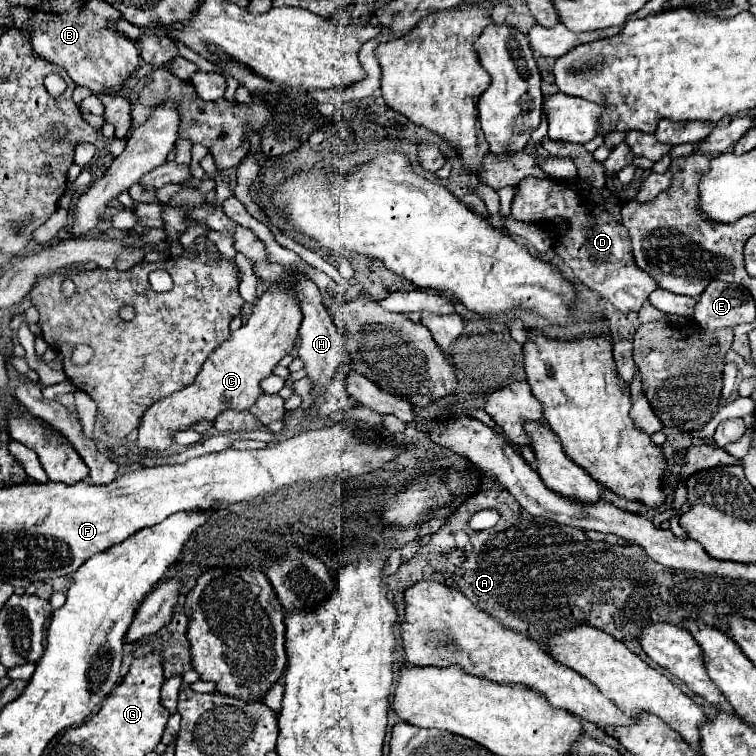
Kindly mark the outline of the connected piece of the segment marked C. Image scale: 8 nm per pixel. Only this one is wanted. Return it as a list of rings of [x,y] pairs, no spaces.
[[[288,283],[270,285],[256,299],[246,323],[238,331],[232,331],[230,337],[208,355],[196,381],[186,389],[160,399],[144,413],[144,421],[138,427],[138,447],[164,455],[174,443],[172,433],[192,429],[200,421],[214,421],[224,409],[250,409],[258,395],[262,395],[260,381],[268,377],[274,365],[294,349],[300,321],[302,313],[294,289]]]

